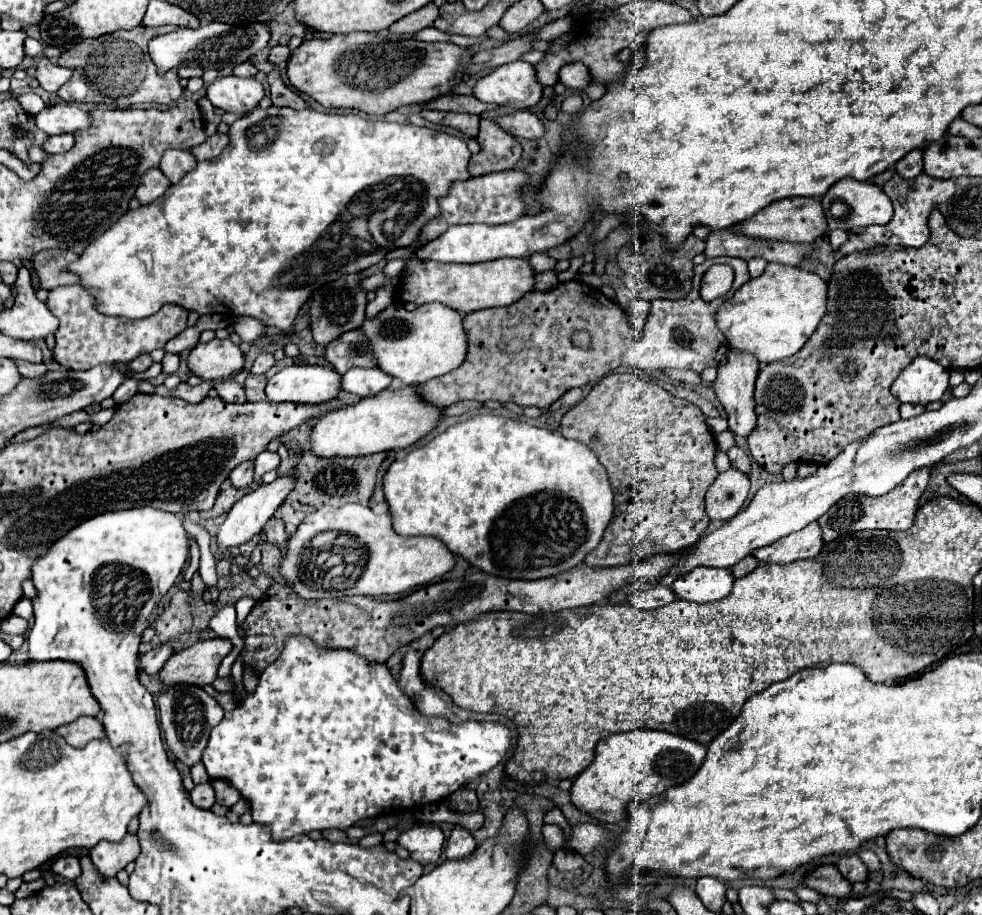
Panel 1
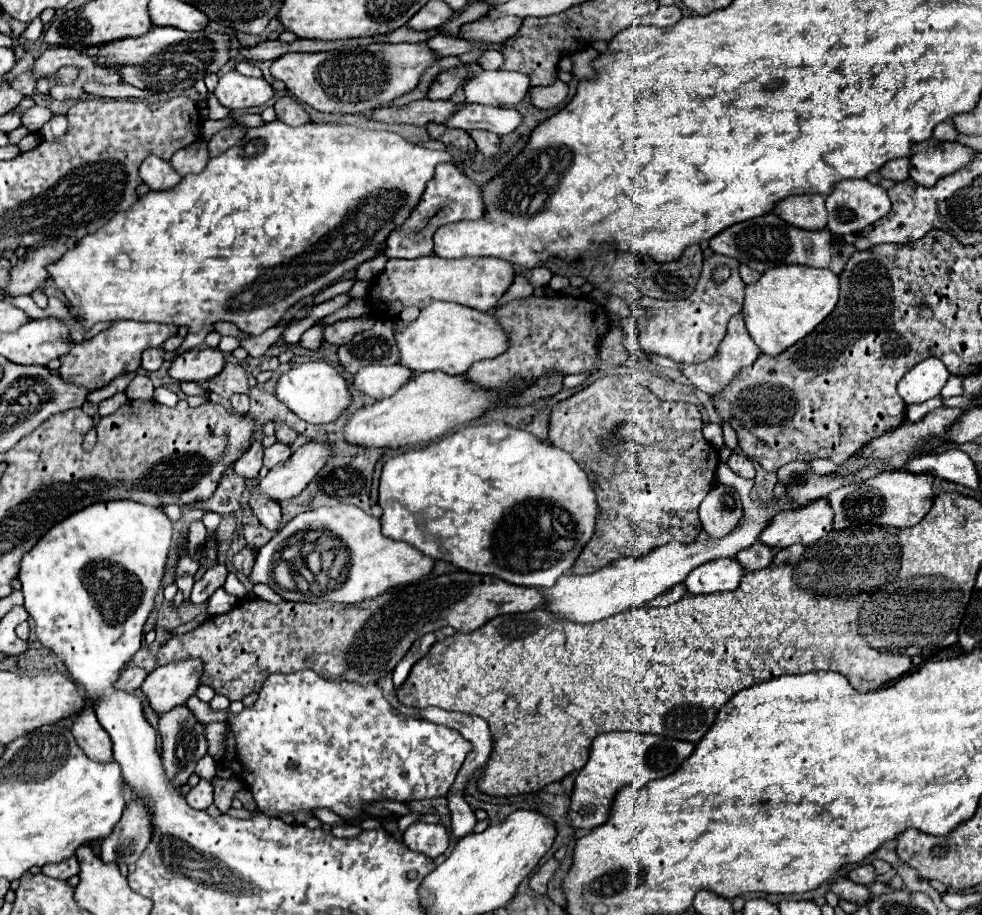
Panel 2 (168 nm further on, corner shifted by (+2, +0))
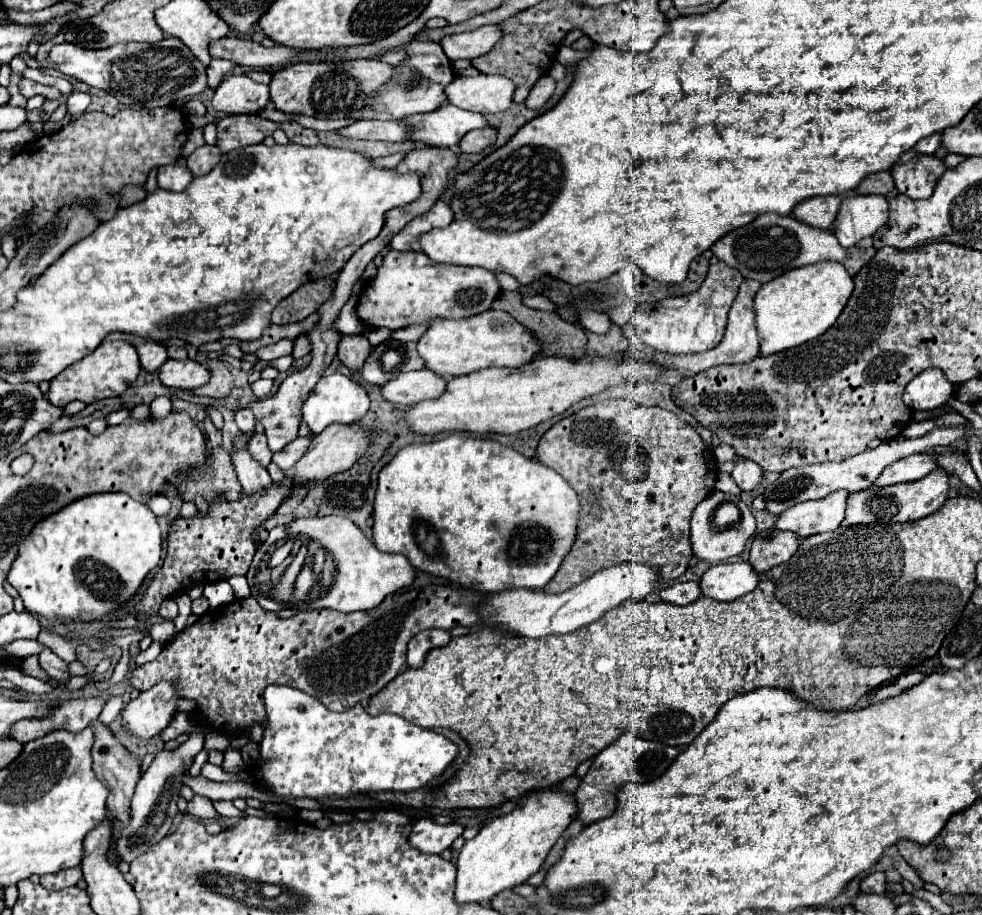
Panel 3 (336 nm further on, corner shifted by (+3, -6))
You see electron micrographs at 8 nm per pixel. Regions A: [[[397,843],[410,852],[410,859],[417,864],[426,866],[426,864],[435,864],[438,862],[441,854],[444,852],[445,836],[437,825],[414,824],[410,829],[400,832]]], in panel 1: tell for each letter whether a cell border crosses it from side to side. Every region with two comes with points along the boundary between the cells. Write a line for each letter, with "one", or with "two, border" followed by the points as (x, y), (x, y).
A: one

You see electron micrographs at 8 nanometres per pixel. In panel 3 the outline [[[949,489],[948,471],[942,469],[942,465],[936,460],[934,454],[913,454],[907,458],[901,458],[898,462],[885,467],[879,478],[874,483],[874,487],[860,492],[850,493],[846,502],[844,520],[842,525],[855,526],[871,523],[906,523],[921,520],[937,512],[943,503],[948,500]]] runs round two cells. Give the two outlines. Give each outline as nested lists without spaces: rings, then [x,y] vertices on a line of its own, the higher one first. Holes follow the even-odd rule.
[[[913,454],[885,467],[885,471],[881,472],[874,487],[914,482],[925,478],[927,474],[937,469],[942,469],[942,465],[938,463],[934,454]]]
[[[937,469],[925,478],[914,482],[892,484],[892,486],[872,487],[860,492],[850,493],[846,502],[842,525],[855,526],[871,523],[906,523],[921,520],[937,512],[948,500],[948,471]]]

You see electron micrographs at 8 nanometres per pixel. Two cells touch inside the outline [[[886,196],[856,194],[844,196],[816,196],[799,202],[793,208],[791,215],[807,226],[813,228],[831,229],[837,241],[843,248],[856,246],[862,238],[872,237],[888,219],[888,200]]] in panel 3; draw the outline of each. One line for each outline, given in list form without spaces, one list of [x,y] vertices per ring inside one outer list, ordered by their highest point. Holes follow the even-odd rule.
[[[844,195],[831,231],[843,248],[856,246],[862,238],[872,237],[888,219],[886,196]]]
[[[816,196],[799,202],[791,215],[807,226],[831,229],[843,196]]]

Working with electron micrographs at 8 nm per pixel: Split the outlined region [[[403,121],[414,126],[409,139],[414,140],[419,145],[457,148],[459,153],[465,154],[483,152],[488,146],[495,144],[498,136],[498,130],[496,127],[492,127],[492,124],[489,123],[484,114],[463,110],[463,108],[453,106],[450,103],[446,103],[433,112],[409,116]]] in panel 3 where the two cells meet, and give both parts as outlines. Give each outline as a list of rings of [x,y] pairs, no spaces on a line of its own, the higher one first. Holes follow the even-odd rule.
[[[450,103],[433,112],[409,116],[403,121],[414,126],[409,139],[419,145],[447,148],[457,148],[463,136],[472,130],[492,127],[484,114],[463,110]]]
[[[496,127],[472,130],[463,136],[457,150],[459,150],[459,153],[479,154],[488,146],[495,144],[498,136],[497,131]]]

